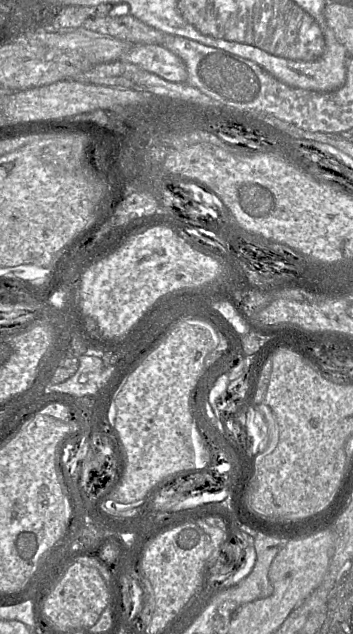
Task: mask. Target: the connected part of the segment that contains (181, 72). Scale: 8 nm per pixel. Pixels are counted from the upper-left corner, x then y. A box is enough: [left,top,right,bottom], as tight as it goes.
[119,44,188,82]

